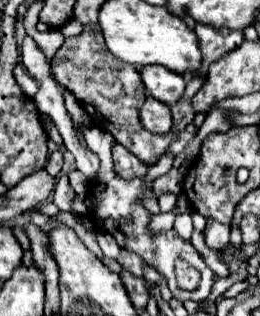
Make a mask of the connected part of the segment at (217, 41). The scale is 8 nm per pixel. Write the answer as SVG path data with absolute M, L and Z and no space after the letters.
M195 25L195 33L201 49L201 65L195 73L183 73L185 83L191 83L197 77L207 77L207 69L213 61L221 59L225 53L237 49L243 43L243 31L213 29L209 25Z

